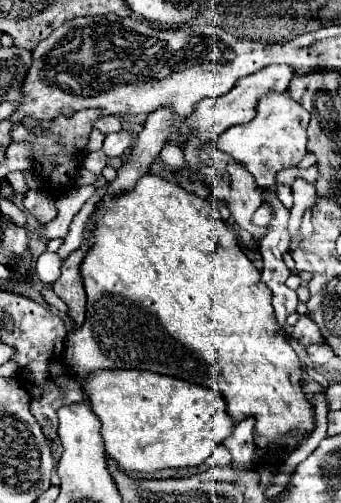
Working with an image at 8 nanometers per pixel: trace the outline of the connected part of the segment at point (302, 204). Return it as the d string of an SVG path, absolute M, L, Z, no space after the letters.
M297 178L291 188L293 188L295 204L290 209L289 231L291 232L291 242L293 242L300 238L299 228L303 214L317 202L317 190L315 190L315 184L311 184L303 178Z

